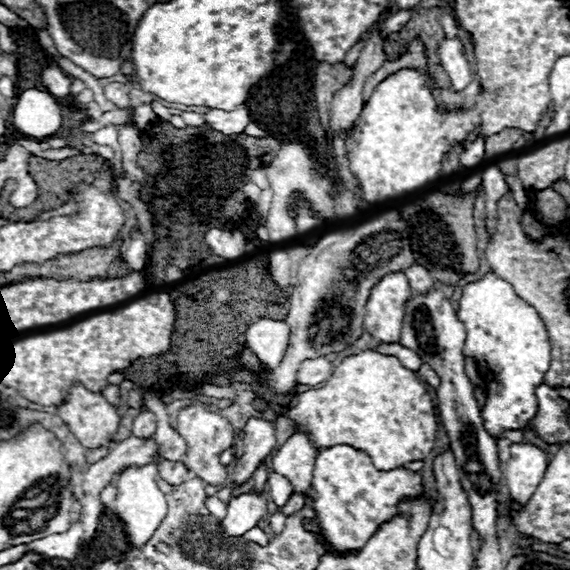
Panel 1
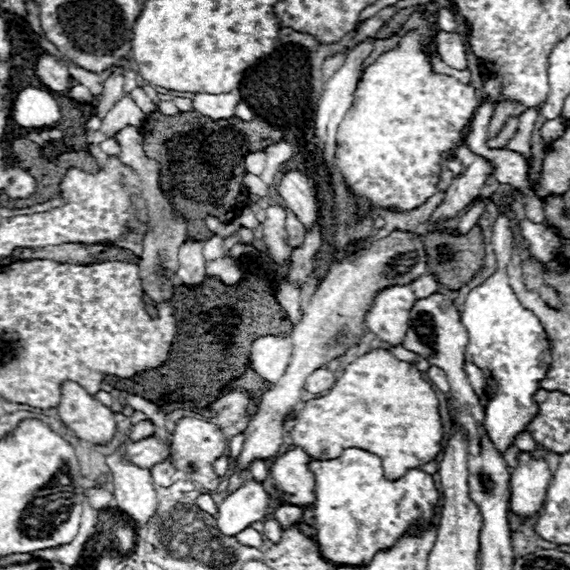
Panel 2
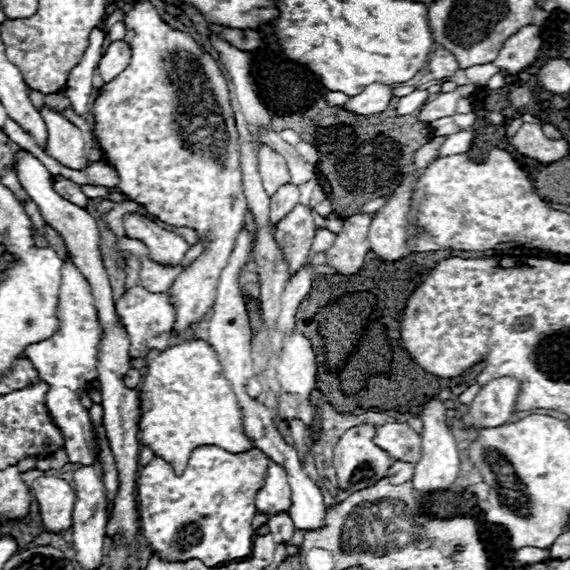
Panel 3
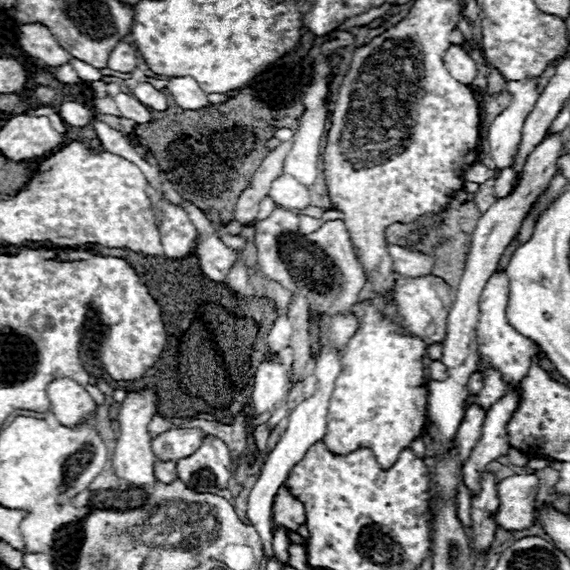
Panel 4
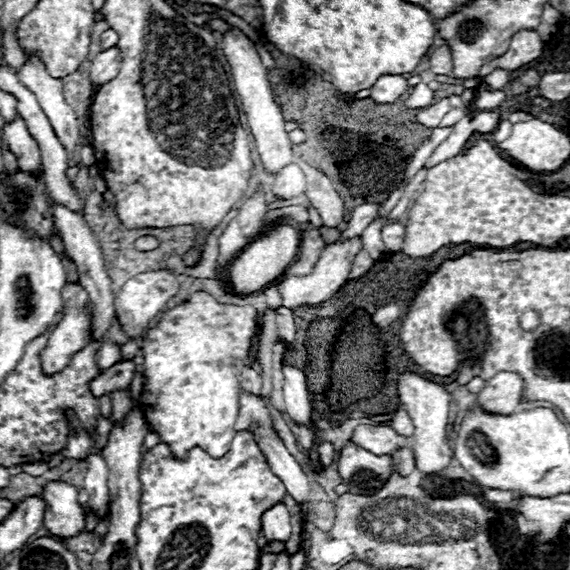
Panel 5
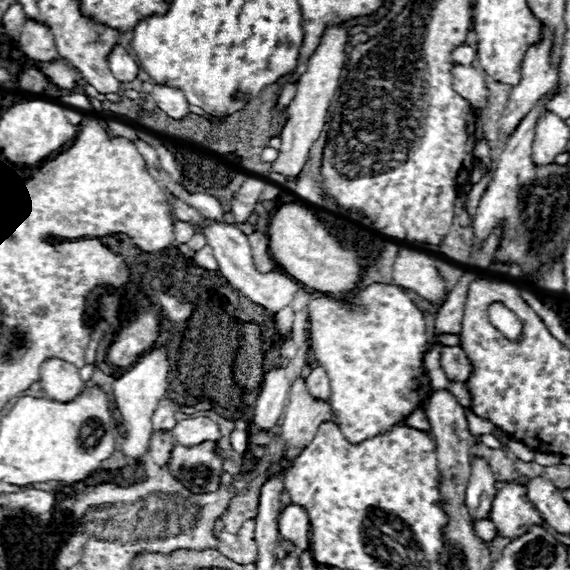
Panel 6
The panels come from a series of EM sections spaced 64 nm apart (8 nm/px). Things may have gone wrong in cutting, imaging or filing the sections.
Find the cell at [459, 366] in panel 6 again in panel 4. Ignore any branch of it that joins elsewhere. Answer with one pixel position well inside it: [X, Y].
[437, 371]

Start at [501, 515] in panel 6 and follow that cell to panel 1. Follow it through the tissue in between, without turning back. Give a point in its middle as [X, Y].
[524, 472]

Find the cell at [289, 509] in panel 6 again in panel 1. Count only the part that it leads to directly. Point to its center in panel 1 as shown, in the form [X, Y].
[295, 459]

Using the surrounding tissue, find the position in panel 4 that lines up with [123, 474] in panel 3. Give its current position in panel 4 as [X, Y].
[446, 473]

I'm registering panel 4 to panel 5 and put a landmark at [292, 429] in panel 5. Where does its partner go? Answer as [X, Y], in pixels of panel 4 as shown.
[270, 432]

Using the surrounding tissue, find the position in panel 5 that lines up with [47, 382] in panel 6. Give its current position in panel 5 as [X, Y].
[520, 391]

